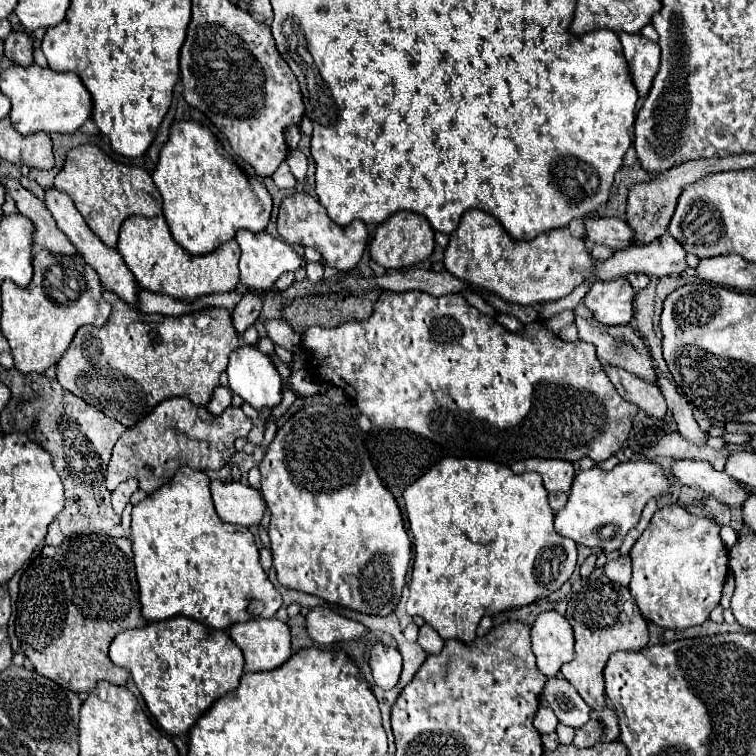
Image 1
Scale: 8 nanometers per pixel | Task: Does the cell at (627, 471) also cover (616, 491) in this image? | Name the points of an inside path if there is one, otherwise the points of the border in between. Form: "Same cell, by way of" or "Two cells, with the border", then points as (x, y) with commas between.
Same cell, by way of (618, 479)

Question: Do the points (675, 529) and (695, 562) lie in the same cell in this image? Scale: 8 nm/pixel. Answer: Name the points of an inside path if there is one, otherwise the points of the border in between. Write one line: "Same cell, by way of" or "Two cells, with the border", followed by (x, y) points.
Same cell, by way of (678, 535)

